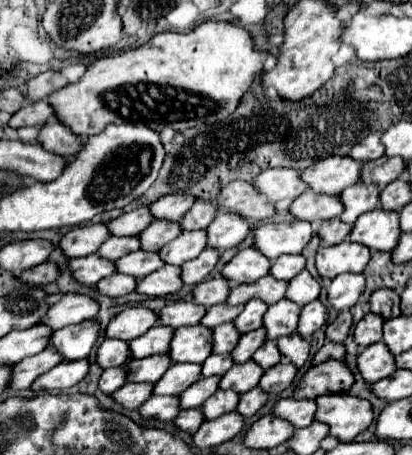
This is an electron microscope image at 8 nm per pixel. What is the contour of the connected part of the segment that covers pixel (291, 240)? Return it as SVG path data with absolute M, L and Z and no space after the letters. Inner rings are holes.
M307 221L267 223L255 229L255 247L275 261L283 253L301 253L313 235L315 231Z

